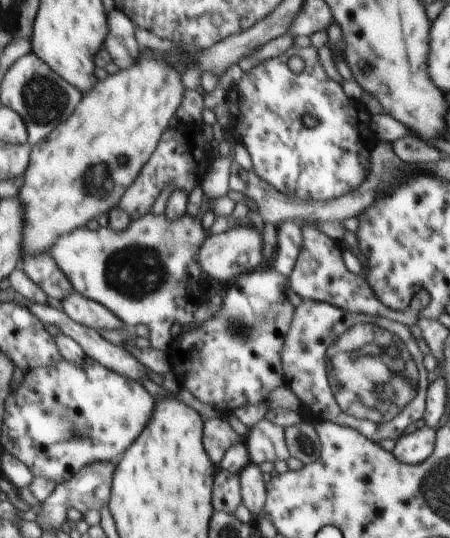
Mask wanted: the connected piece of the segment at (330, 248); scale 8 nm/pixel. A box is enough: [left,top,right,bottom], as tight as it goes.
[287,220,429,326]

